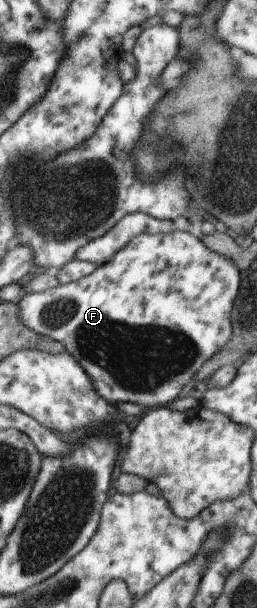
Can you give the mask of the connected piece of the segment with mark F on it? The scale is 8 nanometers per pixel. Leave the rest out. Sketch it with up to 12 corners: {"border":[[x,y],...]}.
{"border":[[142,233],[19,319],[149,410],[229,344],[235,261]]}

